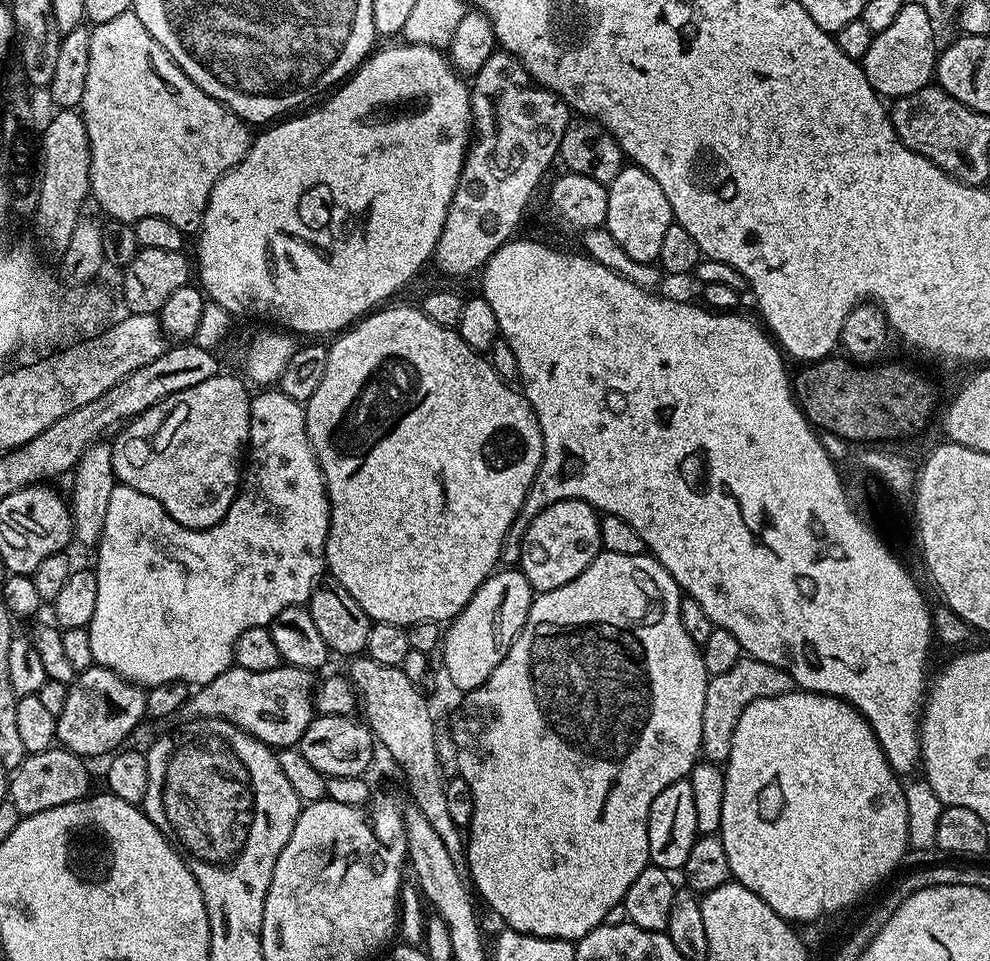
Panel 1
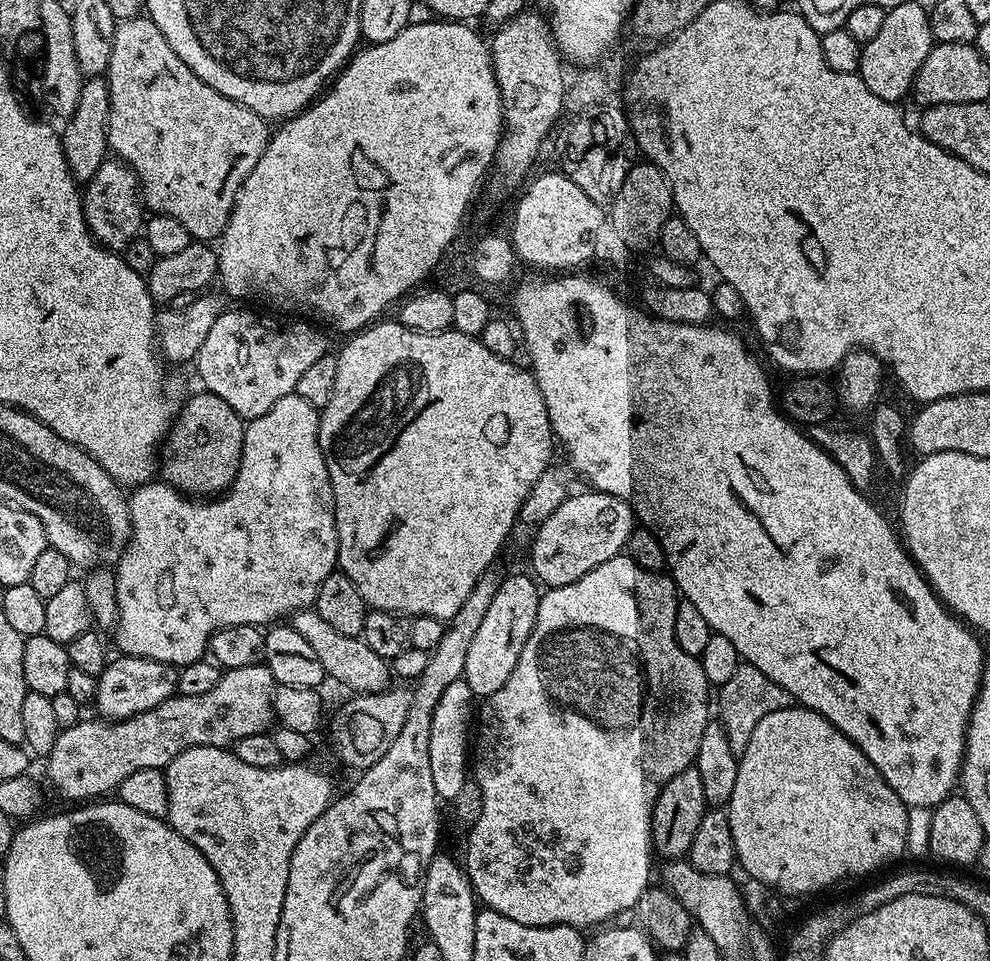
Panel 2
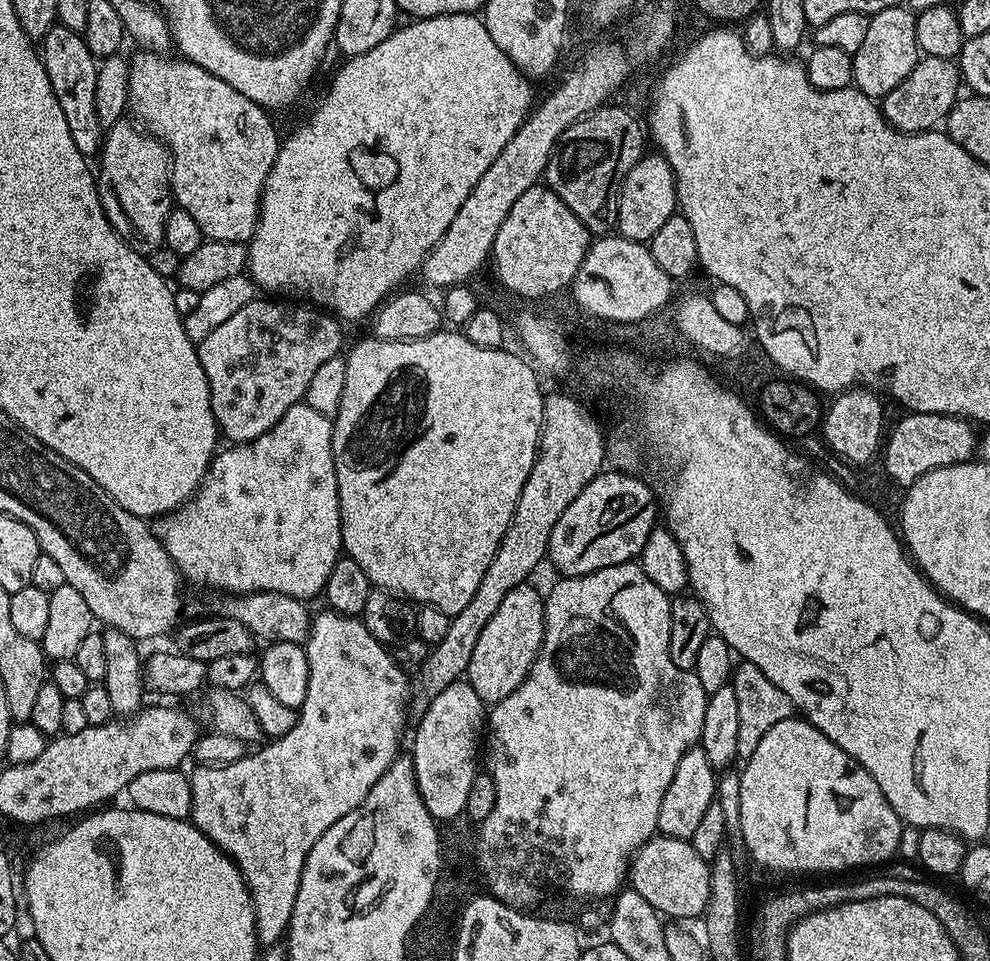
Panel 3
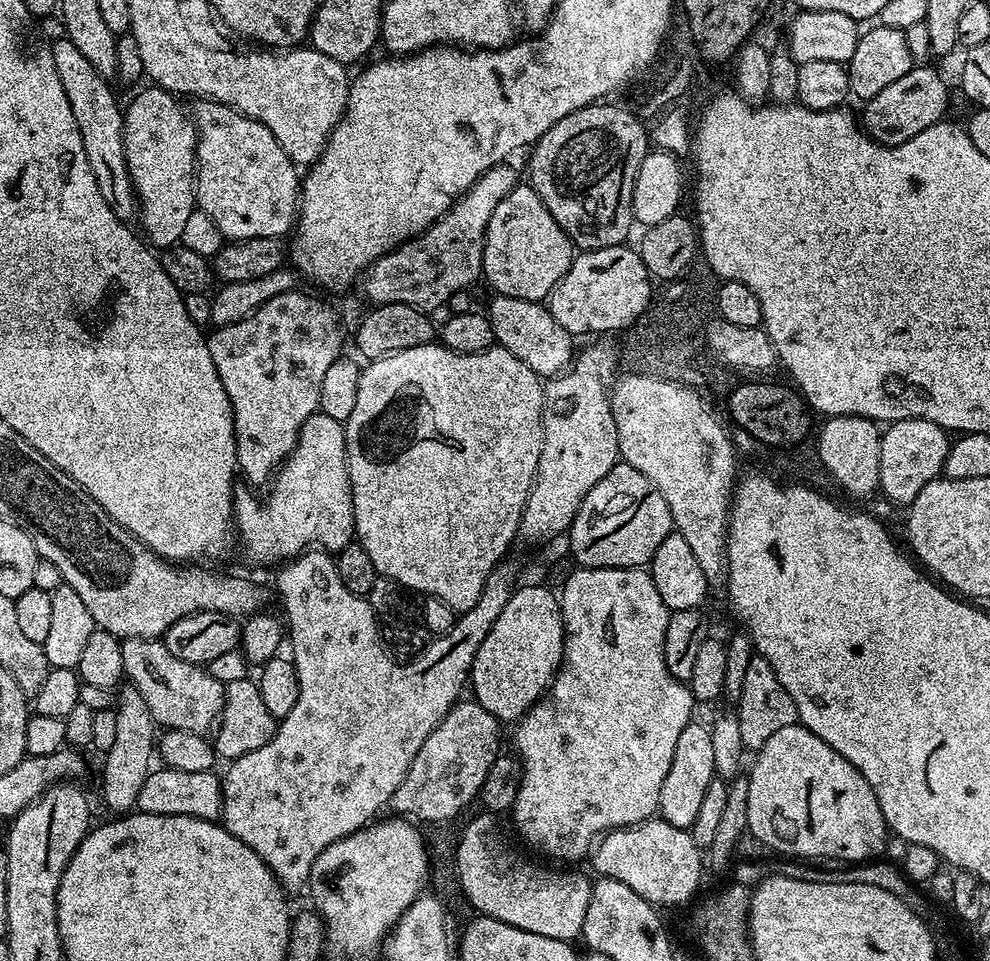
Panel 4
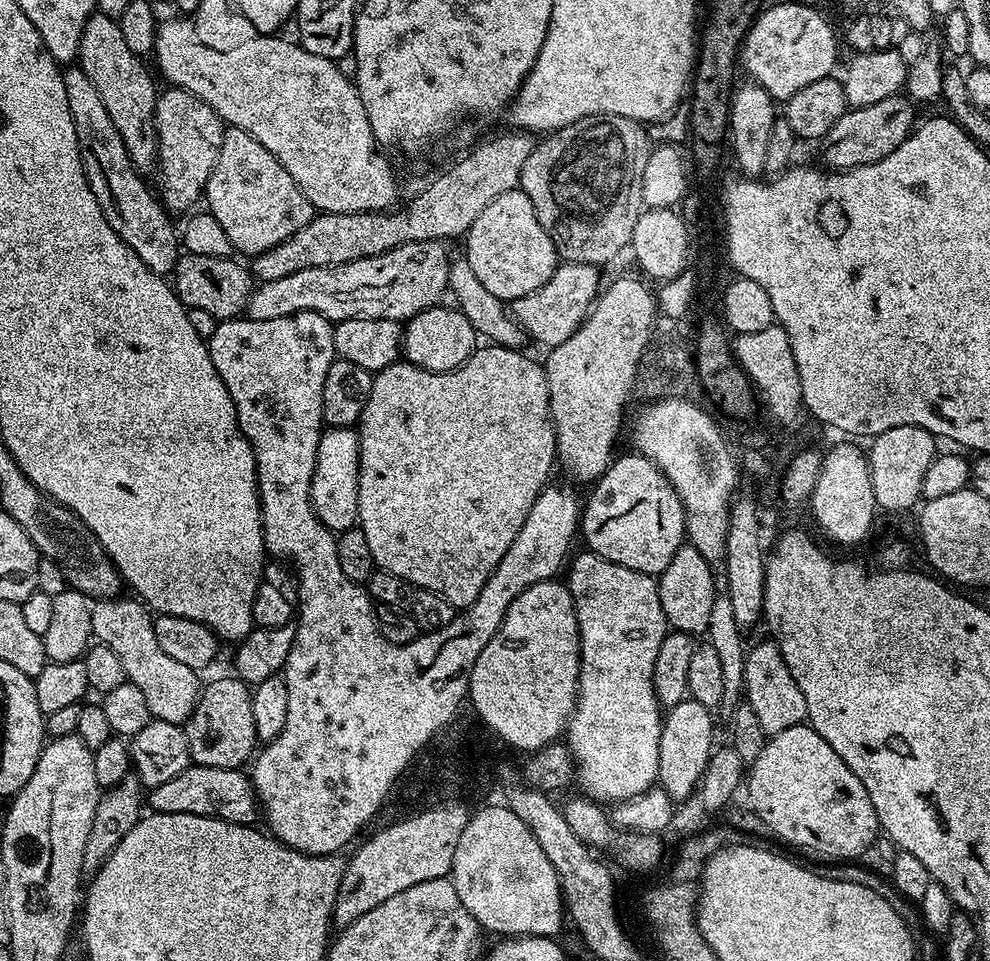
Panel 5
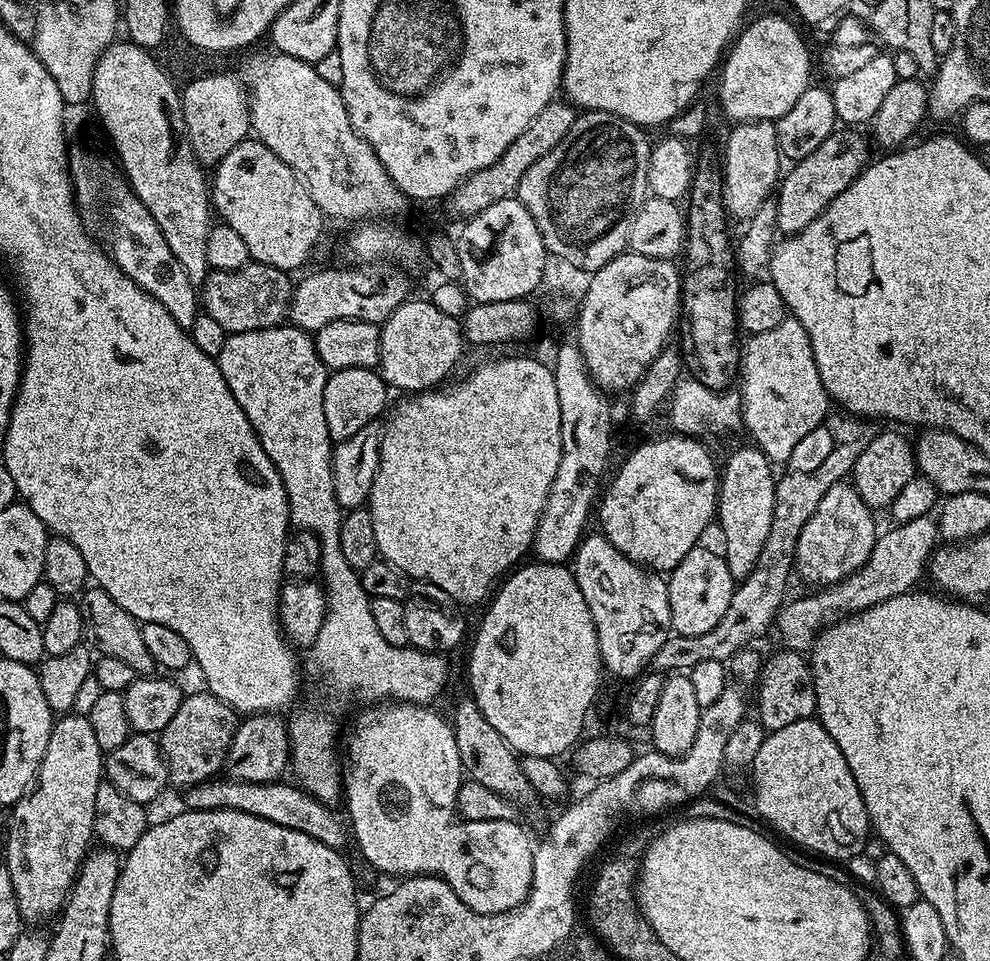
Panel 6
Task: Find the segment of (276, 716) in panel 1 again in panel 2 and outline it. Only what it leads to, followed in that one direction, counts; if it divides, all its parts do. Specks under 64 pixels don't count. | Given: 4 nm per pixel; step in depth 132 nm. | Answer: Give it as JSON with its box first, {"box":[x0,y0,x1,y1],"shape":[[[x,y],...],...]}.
{"box":[46,663,274,802],"shape":[[[263,663],[245,668],[229,668],[221,675],[220,681],[206,694],[186,697],[179,694],[154,706],[149,712],[131,716],[125,720],[105,722],[103,719],[80,719],[77,724],[63,729],[54,742],[54,750],[46,757],[48,780],[56,787],[60,796],[72,802],[88,802],[93,798],[104,798],[108,791],[119,789],[122,778],[130,778],[134,770],[168,767],[168,763],[182,750],[198,746],[218,746],[228,748],[233,742],[246,738],[246,734],[268,732],[273,727],[272,694],[274,681],[270,670]]]}

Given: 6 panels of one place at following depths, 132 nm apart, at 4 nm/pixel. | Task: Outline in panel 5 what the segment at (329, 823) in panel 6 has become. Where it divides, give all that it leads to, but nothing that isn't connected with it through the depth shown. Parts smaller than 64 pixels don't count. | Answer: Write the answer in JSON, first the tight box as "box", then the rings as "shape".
{"box":[146,764,258,825],"shape":[[[192,764],[182,770],[182,774],[174,774],[170,782],[162,782],[162,786],[151,789],[147,793],[146,804],[152,812],[198,814],[215,820],[225,820],[231,824],[255,825],[258,820],[256,791],[252,788],[251,779],[238,768]]]}

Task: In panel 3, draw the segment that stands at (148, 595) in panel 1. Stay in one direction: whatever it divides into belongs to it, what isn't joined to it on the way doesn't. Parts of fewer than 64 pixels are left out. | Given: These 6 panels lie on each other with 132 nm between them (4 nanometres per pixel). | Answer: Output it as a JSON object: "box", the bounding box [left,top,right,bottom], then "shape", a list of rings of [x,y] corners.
{"box":[154,402,342,602],"shape":[[[303,402],[290,406],[278,422],[266,434],[254,438],[248,444],[232,444],[228,449],[217,451],[213,456],[208,472],[204,475],[196,493],[185,504],[181,504],[175,512],[169,512],[157,519],[154,531],[166,554],[176,563],[181,577],[192,584],[201,584],[204,588],[225,588],[228,594],[246,592],[277,592],[290,594],[294,598],[308,602],[311,596],[319,597],[326,586],[326,578],[330,578],[330,570],[334,570],[334,562],[342,555],[342,522],[340,521],[340,499],[338,498],[338,478],[334,470],[334,450],[332,449],[332,420],[318,414],[314,406]]]}

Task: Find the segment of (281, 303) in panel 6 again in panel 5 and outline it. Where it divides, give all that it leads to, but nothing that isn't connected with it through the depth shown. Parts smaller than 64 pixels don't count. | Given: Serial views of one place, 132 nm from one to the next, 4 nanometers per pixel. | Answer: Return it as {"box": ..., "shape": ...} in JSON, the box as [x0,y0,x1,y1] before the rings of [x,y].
{"box":[170,252,254,321],"shape":[[[184,252],[177,260],[175,268],[170,273],[170,283],[176,289],[176,297],[184,303],[184,307],[194,310],[207,310],[214,314],[216,321],[235,320],[247,309],[248,299],[254,291],[254,277],[247,267],[239,264],[236,258],[209,258],[203,254]]]}

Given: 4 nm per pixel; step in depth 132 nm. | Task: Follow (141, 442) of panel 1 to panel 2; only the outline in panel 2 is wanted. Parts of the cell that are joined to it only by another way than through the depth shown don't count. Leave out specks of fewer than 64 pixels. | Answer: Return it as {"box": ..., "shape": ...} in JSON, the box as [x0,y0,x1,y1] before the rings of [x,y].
{"box":[162,390,245,498],"shape":[[[200,390],[197,396],[189,395],[180,413],[172,421],[172,429],[166,437],[166,447],[162,452],[163,483],[172,485],[189,498],[215,498],[227,492],[238,474],[245,427],[245,420],[237,412],[230,410],[230,406],[226,406],[226,402],[222,402],[222,398],[218,398],[214,393]]]}

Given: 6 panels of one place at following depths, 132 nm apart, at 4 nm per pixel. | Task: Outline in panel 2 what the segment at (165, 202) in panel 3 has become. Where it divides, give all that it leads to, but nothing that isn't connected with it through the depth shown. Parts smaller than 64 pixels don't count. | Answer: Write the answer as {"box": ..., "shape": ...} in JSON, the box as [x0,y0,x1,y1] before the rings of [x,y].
{"box":[82,158,146,254],"shape":[[[119,158],[104,160],[102,166],[98,166],[94,178],[87,180],[82,199],[86,226],[92,231],[92,237],[103,248],[108,248],[117,254],[123,253],[125,246],[141,235],[146,209],[142,203],[136,176],[123,160]]]}

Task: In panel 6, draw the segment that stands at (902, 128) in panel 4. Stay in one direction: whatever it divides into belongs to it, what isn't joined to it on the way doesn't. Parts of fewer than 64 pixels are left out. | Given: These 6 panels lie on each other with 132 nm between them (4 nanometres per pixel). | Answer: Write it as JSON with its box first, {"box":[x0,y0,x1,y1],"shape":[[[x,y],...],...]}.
{"box":[774,130,870,232],"shape":[[[837,130],[831,132],[826,138],[826,142],[822,142],[822,146],[818,146],[818,150],[814,150],[814,154],[806,154],[806,158],[795,161],[789,167],[792,169],[789,172],[787,169],[783,173],[778,184],[778,191],[774,196],[778,210],[777,229],[788,228],[787,230],[792,232],[800,232],[806,226],[810,226],[810,222],[814,222],[814,218],[818,218],[824,213],[829,202],[838,198],[838,194],[842,194],[842,190],[846,190],[846,186],[850,186],[852,181],[868,167],[870,163],[869,141],[867,139],[864,141],[856,132],[859,131]]]}

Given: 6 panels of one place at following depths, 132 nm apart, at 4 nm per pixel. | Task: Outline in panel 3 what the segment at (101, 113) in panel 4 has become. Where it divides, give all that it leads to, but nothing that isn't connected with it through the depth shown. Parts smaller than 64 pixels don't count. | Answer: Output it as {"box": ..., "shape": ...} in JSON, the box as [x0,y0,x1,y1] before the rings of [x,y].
{"box":[42,22,102,157],"shape":[[[57,22],[42,39],[42,59],[50,86],[54,86],[58,106],[62,106],[62,114],[66,114],[66,123],[70,125],[74,143],[84,156],[95,157],[102,147],[102,125],[98,110],[94,108],[94,82],[98,82],[97,57],[88,49],[81,33]]]}

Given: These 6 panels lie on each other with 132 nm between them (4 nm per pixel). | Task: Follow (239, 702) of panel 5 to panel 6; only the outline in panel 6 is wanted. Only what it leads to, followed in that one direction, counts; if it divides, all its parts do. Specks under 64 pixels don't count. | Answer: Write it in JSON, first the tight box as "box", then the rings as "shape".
{"box":[158,691,238,789],"shape":[[[189,691],[182,706],[178,706],[174,718],[158,734],[160,750],[168,763],[168,778],[173,785],[180,784],[181,789],[200,784],[203,780],[213,779],[216,771],[224,768],[224,759],[228,757],[230,742],[236,733],[238,713],[226,702],[222,702],[213,692]]]}

